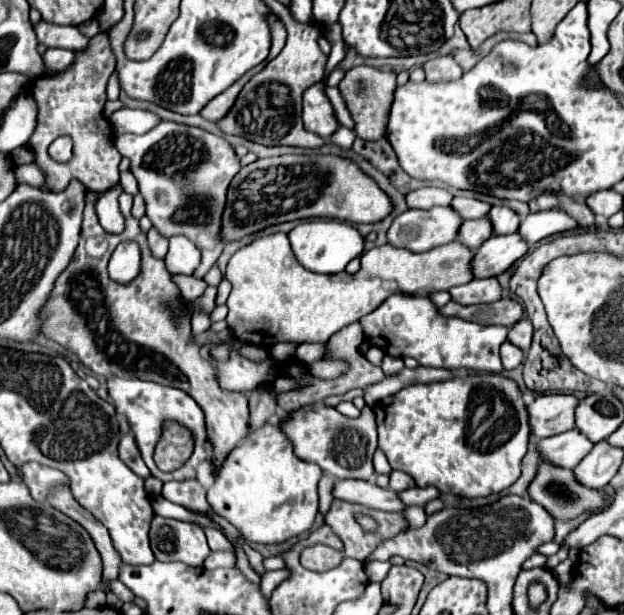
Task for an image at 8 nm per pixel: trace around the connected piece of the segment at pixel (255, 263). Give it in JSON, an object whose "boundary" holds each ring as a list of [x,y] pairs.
{"boundary":[[[270,234],[252,240],[250,244],[242,246],[238,252],[232,254],[228,266],[226,266],[226,280],[232,284],[232,292],[228,296],[228,316],[226,322],[238,338],[246,340],[248,344],[256,344],[262,348],[274,346],[278,342],[328,342],[330,334],[340,330],[342,326],[348,326],[350,322],[360,320],[362,316],[370,314],[374,308],[378,308],[390,294],[404,292],[404,294],[422,294],[428,296],[438,290],[450,290],[452,286],[464,284],[464,270],[470,272],[470,280],[474,280],[474,274],[470,270],[474,252],[460,244],[458,240],[438,246],[434,250],[416,254],[406,248],[396,246],[376,246],[362,256],[362,268],[356,274],[314,274],[298,264],[294,258],[294,252],[290,248],[290,240],[286,234]]]}

